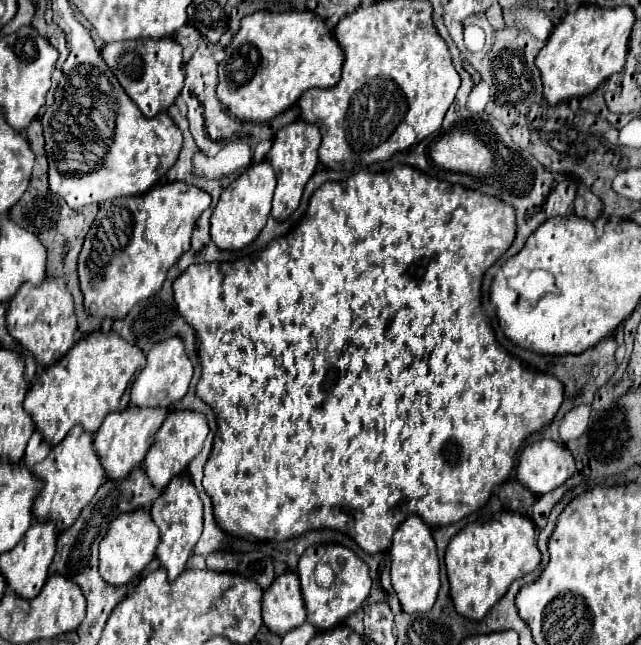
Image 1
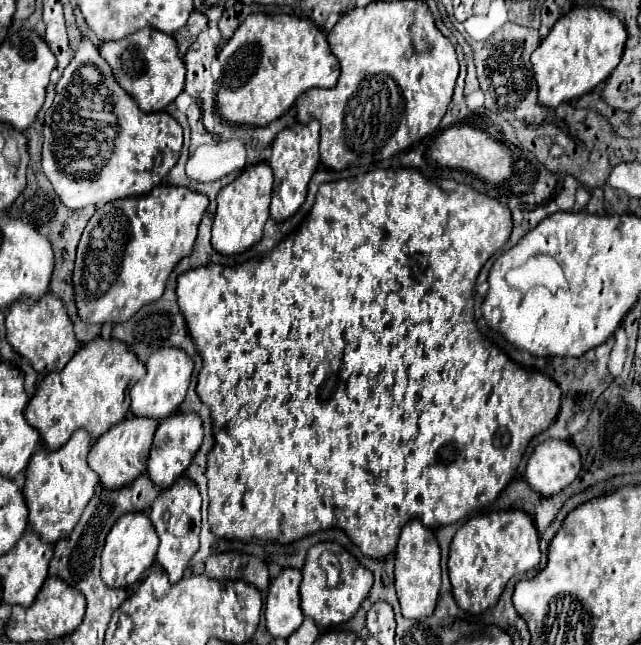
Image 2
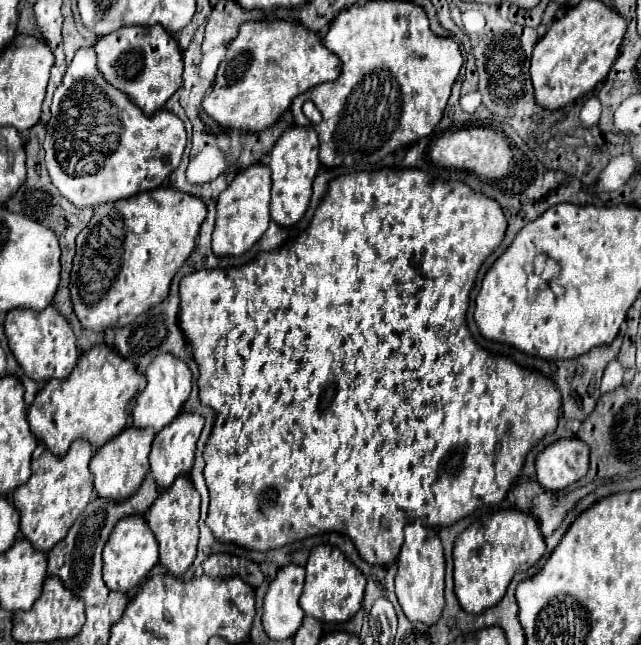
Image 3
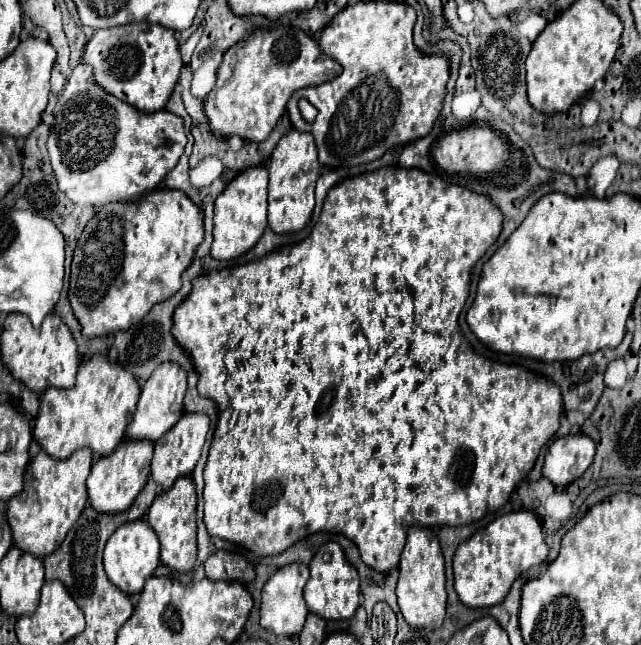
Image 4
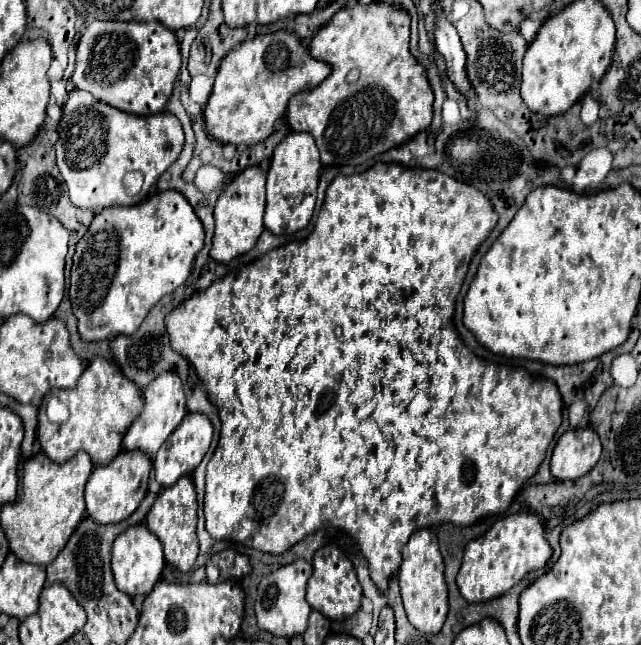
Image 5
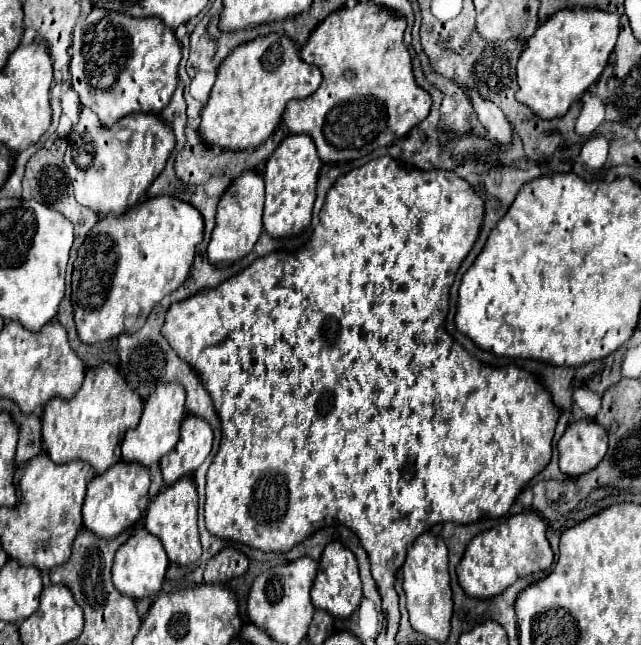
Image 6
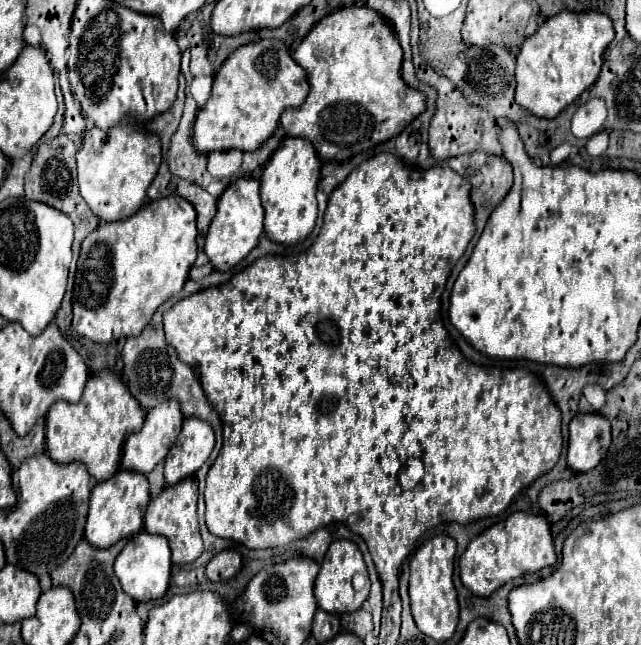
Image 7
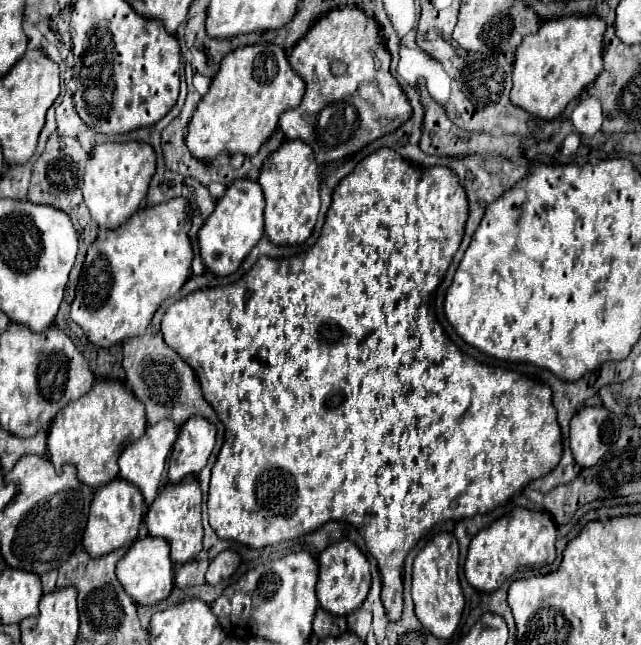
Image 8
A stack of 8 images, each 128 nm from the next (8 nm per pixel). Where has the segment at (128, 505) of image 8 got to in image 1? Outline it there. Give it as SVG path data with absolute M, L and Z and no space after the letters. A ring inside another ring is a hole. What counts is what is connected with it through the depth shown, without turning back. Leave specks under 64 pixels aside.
M130 406L124 412L114 412L106 416L104 424L94 434L94 450L108 478L116 480L128 478L128 474L144 462L144 456L152 446L152 438L156 430L162 426L166 416L168 416L166 408L138 408L138 406Z

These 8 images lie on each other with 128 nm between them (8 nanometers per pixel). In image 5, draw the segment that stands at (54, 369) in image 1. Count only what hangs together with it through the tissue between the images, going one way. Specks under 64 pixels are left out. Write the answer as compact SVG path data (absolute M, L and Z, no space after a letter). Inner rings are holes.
M94 358L82 372L76 388L52 389L44 402L45 406L42 404L38 412L38 442L44 454L58 464L72 458L78 450L90 454L96 466L112 462L122 450L122 438L128 426L142 410L140 390L106 358Z

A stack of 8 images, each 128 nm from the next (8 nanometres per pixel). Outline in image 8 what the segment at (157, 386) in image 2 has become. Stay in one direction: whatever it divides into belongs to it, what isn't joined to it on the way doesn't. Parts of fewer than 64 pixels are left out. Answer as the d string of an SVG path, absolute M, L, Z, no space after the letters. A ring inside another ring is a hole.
M162 420L162 422L154 424L154 426L148 426L146 432L144 432L144 436L140 440L136 440L134 444L130 444L122 452L122 456L118 460L118 464L120 464L120 474L118 476L122 480L128 480L128 482L132 482L134 486L140 488L146 506L150 506L154 502L156 494L158 494L158 488L160 488L160 482L162 482L164 464L166 464L168 452L172 450L172 444L174 444L176 436L178 436L178 428L174 426L174 422Z

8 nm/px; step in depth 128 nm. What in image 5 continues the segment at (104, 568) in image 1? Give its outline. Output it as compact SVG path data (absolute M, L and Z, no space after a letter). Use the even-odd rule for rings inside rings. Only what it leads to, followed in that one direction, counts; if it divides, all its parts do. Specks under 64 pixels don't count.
M144 524L132 526L126 532L122 532L114 546L112 546L112 572L116 588L128 596L146 596L152 592L154 584L160 580L160 574L164 570L164 554L160 540L146 530Z

